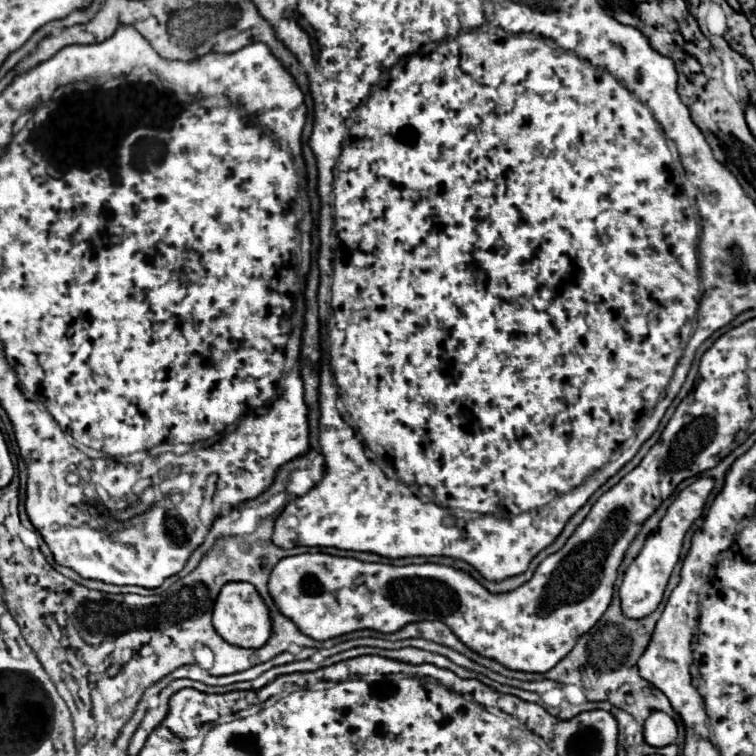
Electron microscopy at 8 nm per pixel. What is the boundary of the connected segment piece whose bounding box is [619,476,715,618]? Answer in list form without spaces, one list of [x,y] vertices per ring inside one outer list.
[[[711,476],[697,478],[697,482],[687,486],[675,498],[675,502],[667,508],[667,514],[663,516],[663,520],[659,524],[659,530],[645,540],[645,546],[643,546],[641,554],[627,568],[623,584],[619,588],[621,610],[623,610],[625,616],[629,616],[629,618],[645,618],[645,616],[649,616],[659,606],[659,602],[663,600],[663,592],[667,588],[669,576],[671,576],[675,564],[679,562],[679,554],[681,554],[681,546],[683,546],[683,536],[691,528],[691,524],[703,514],[705,502],[707,502],[713,486],[715,486],[715,478],[711,478]]]

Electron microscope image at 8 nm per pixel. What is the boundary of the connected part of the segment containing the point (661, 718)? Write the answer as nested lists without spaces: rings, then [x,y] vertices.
[[[653,712],[645,722],[645,742],[651,746],[669,746],[677,738],[677,724],[665,712]]]

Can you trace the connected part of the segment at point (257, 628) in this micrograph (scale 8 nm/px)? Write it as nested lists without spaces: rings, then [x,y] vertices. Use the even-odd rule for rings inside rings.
[[[229,582],[223,586],[213,608],[213,626],[223,640],[241,648],[261,648],[271,636],[271,616],[257,588],[249,582]]]

